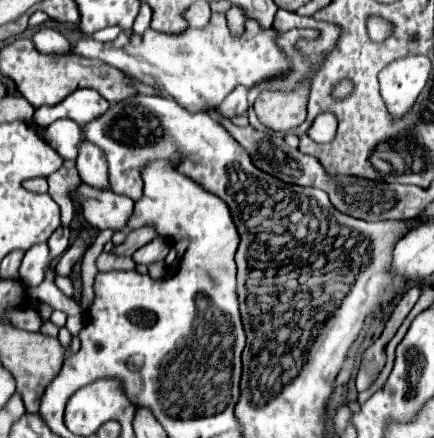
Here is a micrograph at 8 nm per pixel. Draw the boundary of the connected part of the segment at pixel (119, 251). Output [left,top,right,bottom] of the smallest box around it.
[113,226,157,256]

